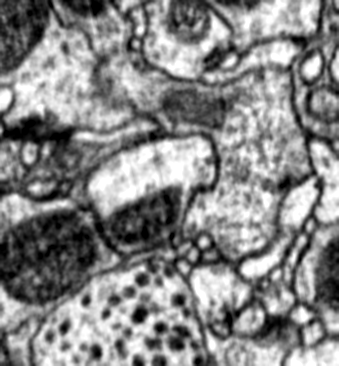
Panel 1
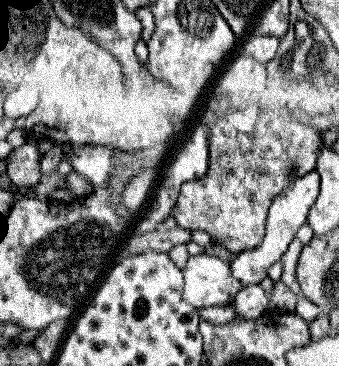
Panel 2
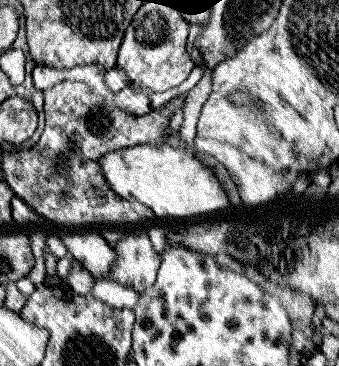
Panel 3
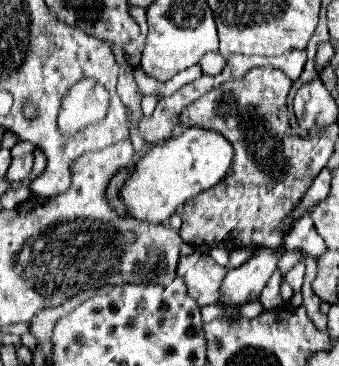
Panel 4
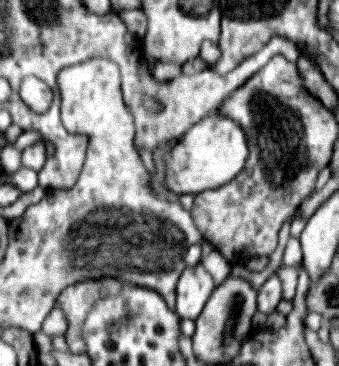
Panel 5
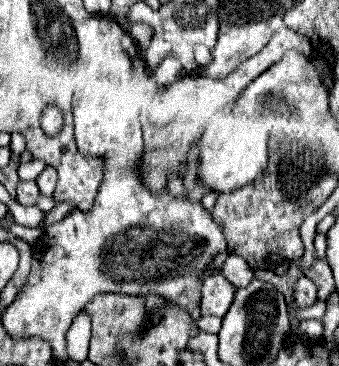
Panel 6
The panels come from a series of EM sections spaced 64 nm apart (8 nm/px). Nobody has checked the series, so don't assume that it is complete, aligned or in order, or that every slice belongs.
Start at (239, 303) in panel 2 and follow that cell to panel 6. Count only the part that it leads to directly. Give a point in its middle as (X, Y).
(305, 293)

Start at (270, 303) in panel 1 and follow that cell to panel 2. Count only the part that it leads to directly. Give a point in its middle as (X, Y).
(282, 299)

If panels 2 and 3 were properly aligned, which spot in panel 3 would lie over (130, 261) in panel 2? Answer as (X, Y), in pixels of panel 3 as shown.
(203, 252)

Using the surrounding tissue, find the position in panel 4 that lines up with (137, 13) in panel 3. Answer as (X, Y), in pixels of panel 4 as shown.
(200, 1)

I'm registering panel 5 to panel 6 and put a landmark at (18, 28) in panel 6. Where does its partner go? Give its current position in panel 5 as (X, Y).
(9, 10)

